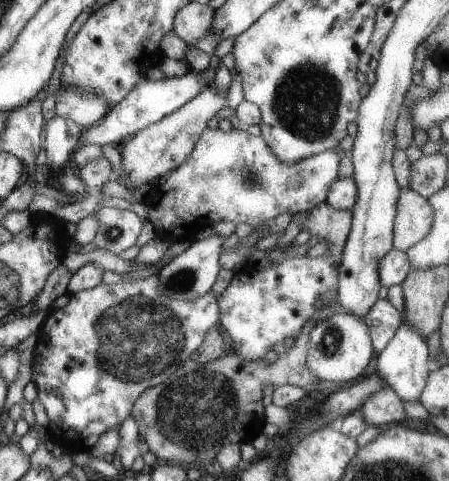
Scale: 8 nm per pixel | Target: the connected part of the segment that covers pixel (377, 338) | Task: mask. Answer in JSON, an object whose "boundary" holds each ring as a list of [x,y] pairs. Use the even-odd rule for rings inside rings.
{"boundary":[[[378,299],[364,317],[375,351],[383,351],[401,325],[401,313],[389,300]]]}

